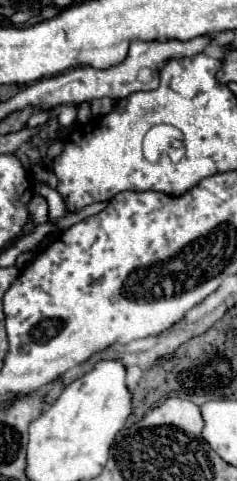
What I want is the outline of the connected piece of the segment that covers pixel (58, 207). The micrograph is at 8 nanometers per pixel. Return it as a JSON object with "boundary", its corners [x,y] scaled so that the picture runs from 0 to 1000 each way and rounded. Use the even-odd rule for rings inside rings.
{"boundary":[[[148,385],[148,401],[181,405],[198,414],[198,422],[207,422],[207,455],[215,459],[232,459],[232,455],[249,455],[249,451],[266,451],[283,443],[274,418],[257,414],[257,405],[232,393],[215,393],[198,385]]]}

